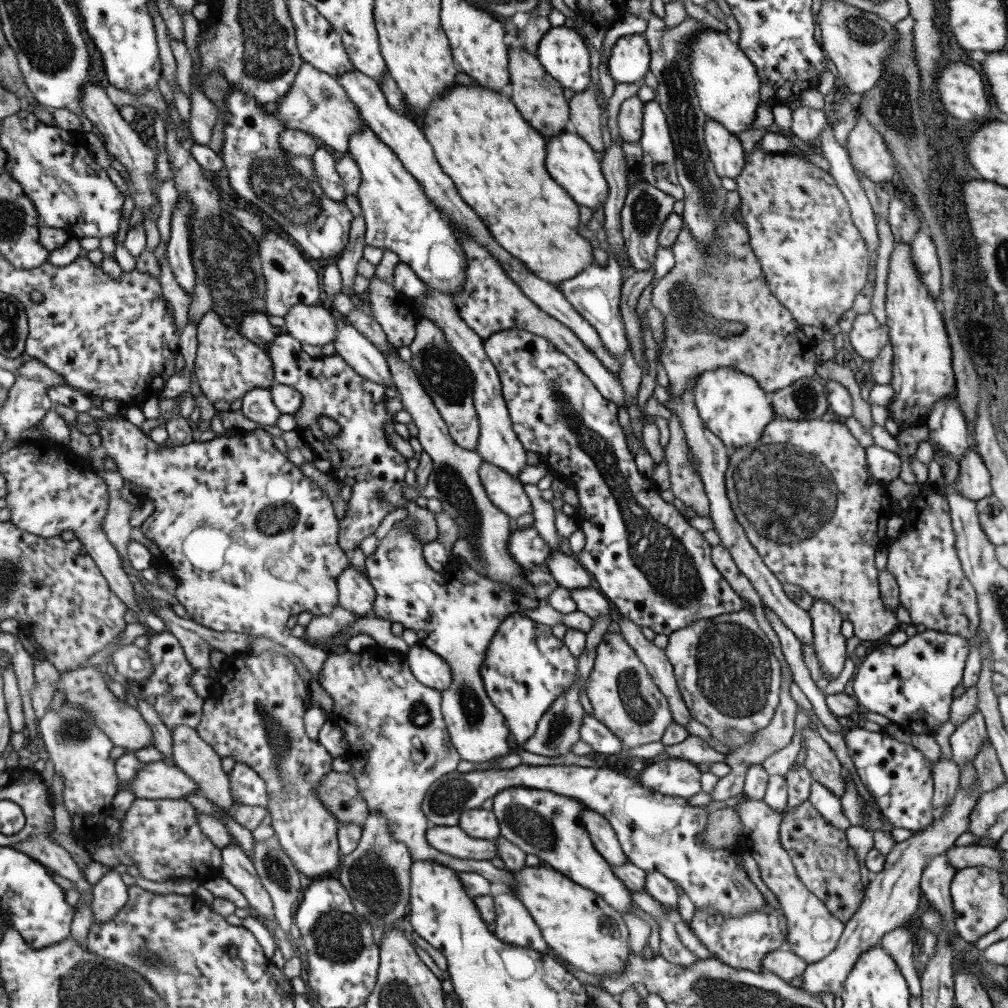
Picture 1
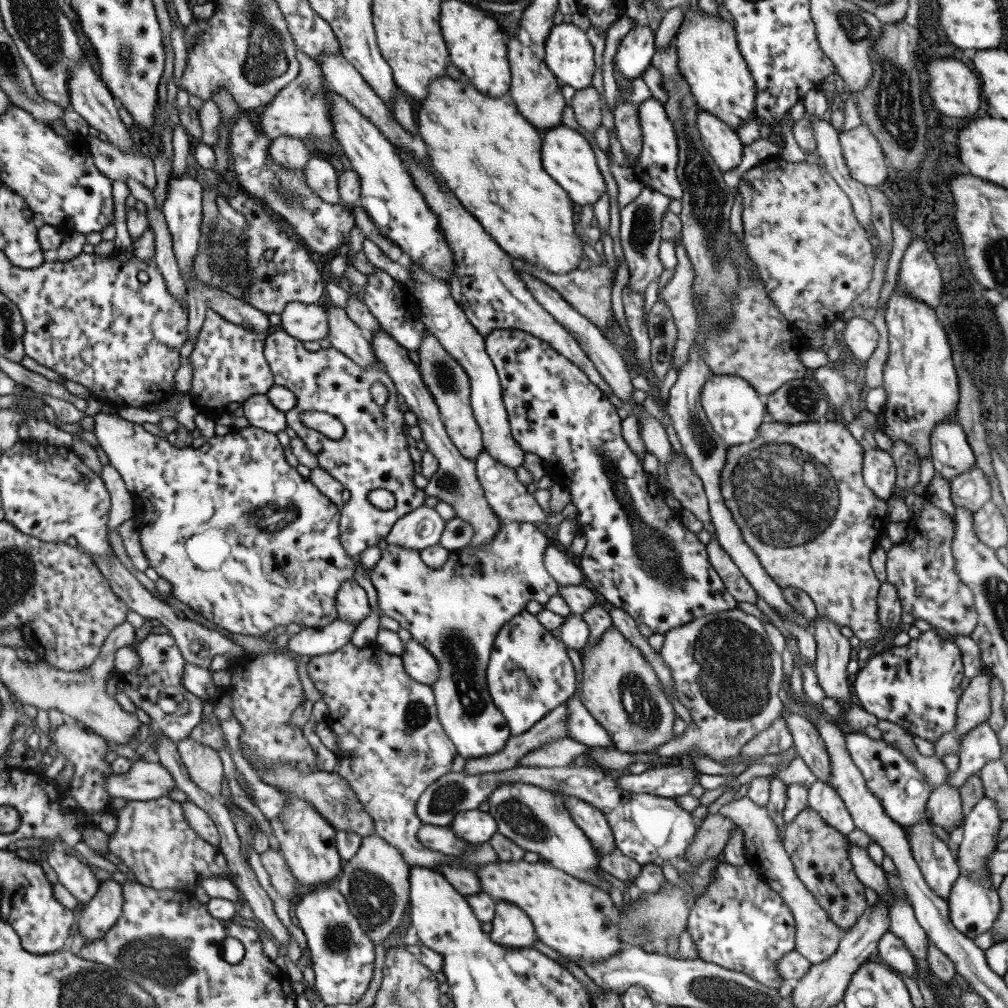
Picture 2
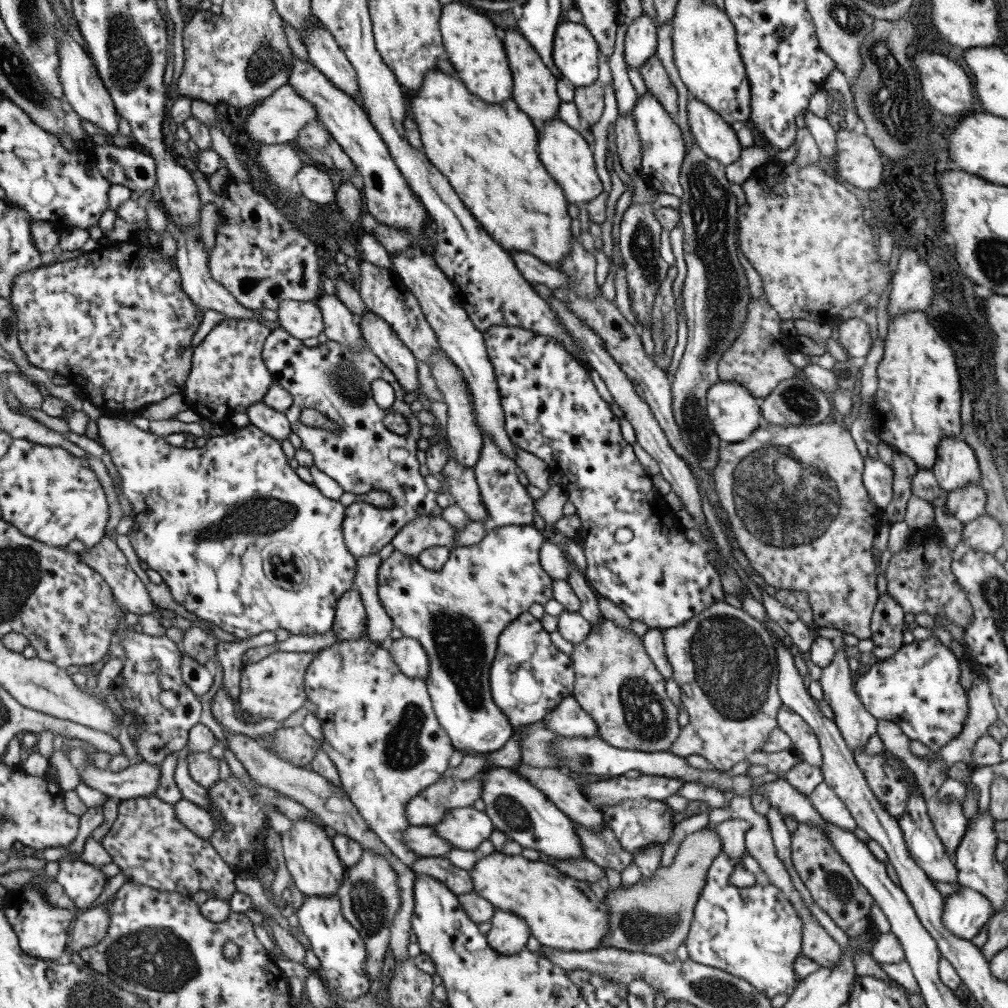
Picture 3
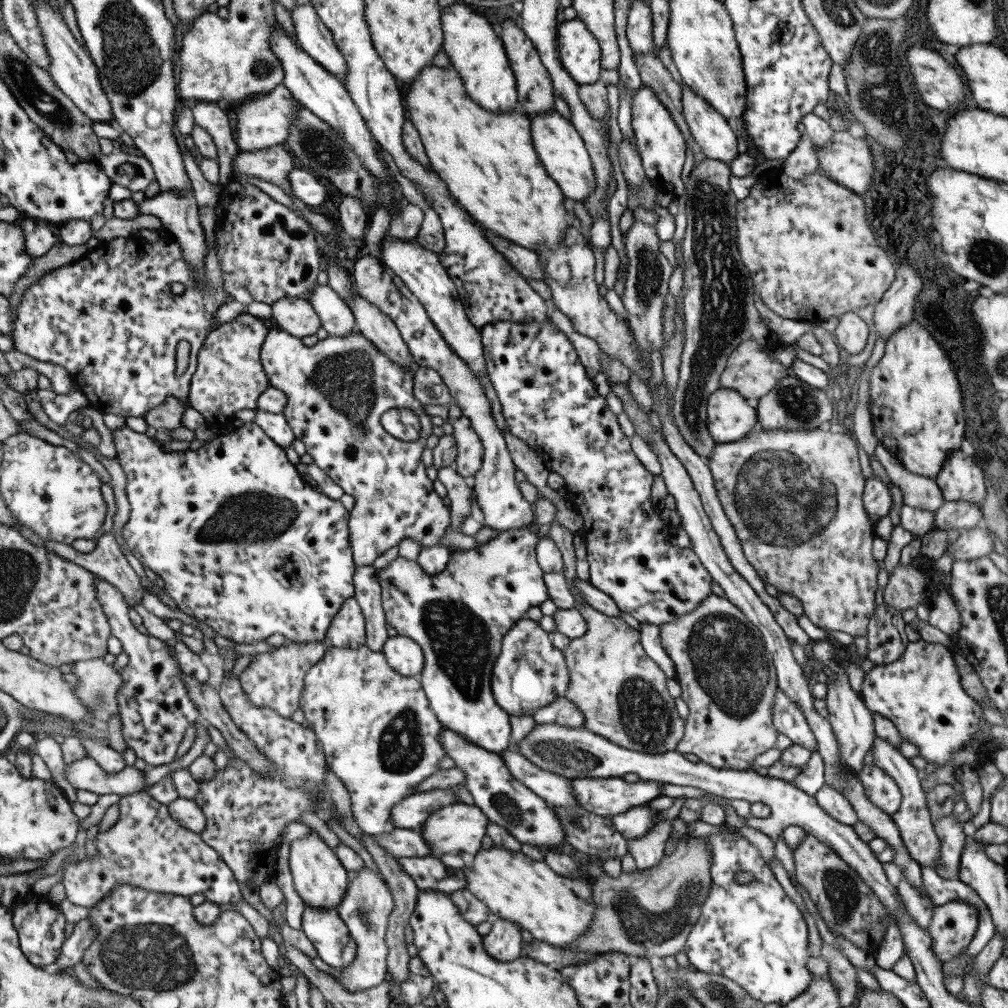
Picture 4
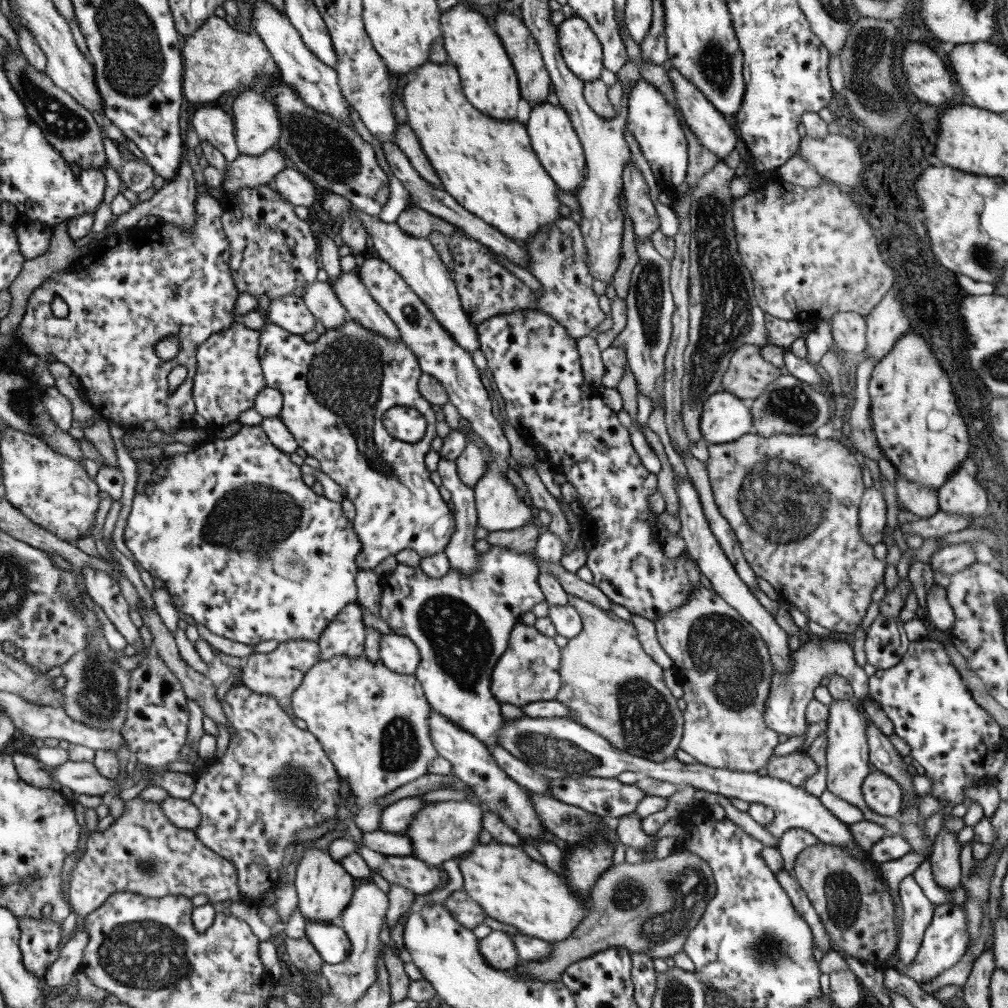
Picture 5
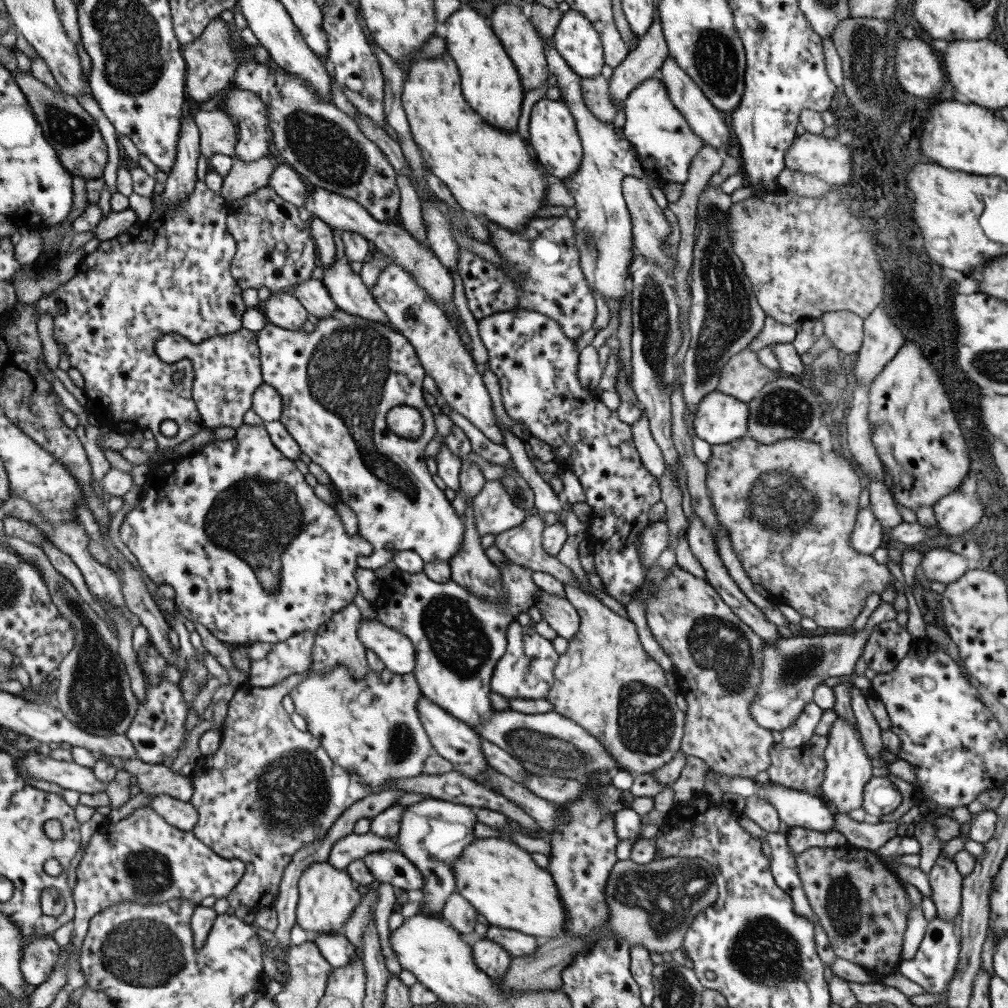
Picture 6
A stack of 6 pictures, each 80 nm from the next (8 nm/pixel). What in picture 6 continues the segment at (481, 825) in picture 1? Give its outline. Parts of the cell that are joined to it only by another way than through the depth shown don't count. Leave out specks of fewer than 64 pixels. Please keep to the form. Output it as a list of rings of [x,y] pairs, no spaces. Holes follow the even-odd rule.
[[[434,799],[421,800],[402,812],[394,837],[397,850],[421,873],[421,909],[419,913],[440,914],[450,894],[455,892],[450,864],[474,838],[474,808]]]

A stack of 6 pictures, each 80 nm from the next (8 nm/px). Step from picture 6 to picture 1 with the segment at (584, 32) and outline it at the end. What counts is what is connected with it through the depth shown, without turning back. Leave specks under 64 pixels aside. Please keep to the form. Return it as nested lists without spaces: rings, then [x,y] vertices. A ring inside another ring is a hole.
[[[569,24],[549,27],[541,36],[535,58],[543,66],[545,73],[553,78],[562,89],[578,93],[590,87],[589,52],[579,35]]]

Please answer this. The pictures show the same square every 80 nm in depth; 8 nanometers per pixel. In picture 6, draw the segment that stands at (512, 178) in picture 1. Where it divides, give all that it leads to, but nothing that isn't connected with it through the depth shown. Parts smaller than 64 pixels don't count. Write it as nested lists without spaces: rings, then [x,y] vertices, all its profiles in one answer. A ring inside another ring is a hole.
[[[449,54],[431,59],[415,60],[400,92],[400,102],[406,115],[413,142],[419,149],[424,166],[439,178],[457,204],[475,216],[485,215],[491,222],[510,231],[520,231],[527,221],[535,218],[535,210],[544,204],[549,177],[536,162],[531,146],[527,146],[518,132],[503,132],[487,126],[481,118],[465,104],[460,93],[460,77]]]

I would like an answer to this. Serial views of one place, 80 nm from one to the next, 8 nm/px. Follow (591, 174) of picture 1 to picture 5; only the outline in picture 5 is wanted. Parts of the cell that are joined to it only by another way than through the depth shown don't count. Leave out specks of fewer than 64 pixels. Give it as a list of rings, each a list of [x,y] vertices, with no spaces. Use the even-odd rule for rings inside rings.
[[[543,102],[543,104],[531,107],[525,128],[531,148],[548,177],[551,178],[557,189],[565,190],[567,194],[574,196],[577,188],[581,188],[581,184],[583,184],[586,164],[581,143],[567,114],[558,105],[551,106],[548,102]]]

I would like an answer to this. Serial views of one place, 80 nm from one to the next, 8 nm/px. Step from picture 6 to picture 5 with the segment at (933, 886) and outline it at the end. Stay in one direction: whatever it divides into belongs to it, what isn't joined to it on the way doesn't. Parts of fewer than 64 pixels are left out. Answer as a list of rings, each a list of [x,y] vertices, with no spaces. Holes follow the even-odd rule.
[[[941,827],[935,837],[933,850],[927,861],[930,864],[931,874],[937,886],[954,890],[960,886],[961,868],[959,867],[959,843],[956,841],[957,832],[949,832]]]

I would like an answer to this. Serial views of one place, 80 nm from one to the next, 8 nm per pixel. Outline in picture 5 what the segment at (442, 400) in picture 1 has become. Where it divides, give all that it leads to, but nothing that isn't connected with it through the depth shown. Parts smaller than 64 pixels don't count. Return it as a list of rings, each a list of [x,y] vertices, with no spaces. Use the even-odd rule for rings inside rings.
[[[459,419],[459,429],[466,438],[465,448],[463,452],[454,460],[456,464],[456,473],[459,477],[459,480],[466,484],[469,488],[476,486],[477,481],[481,478],[481,475],[486,469],[486,455],[479,451],[479,448],[469,441],[463,428],[467,428],[468,422],[465,419]]]

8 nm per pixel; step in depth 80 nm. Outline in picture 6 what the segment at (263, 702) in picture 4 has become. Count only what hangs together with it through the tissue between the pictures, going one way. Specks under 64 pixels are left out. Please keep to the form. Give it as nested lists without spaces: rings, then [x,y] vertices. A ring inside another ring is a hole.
[[[300,632],[283,642],[270,645],[269,653],[262,660],[249,660],[249,676],[246,684],[268,689],[282,685],[284,678],[308,673],[311,668],[311,650],[314,634]]]

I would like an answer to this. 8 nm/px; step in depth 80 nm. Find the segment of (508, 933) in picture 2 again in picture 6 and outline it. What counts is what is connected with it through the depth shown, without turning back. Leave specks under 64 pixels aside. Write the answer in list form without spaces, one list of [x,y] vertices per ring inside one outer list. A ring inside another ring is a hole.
[[[481,939],[470,947],[473,964],[490,978],[500,980],[513,958],[492,940]]]

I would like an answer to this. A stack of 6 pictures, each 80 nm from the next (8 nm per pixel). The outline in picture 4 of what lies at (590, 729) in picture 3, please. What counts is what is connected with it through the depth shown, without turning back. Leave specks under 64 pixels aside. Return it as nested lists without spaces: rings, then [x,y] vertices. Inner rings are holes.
[[[564,696],[556,698],[548,705],[535,709],[532,714],[535,723],[555,723],[566,727],[584,727],[581,712]]]

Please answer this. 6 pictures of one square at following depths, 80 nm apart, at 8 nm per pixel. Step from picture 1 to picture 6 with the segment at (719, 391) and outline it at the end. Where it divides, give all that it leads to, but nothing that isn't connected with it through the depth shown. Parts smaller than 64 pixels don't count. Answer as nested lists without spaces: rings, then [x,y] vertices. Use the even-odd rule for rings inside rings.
[[[715,390],[696,404],[692,427],[707,444],[725,444],[747,436],[748,414],[746,403]]]

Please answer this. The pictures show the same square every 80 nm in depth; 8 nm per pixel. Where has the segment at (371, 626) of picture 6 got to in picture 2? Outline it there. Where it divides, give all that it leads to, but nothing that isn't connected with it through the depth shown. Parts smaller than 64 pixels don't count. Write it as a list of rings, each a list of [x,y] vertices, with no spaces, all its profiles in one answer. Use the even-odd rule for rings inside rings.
[[[413,639],[403,641],[400,658],[403,669],[413,680],[429,685],[437,678],[439,667],[437,660],[429,654],[424,646]]]

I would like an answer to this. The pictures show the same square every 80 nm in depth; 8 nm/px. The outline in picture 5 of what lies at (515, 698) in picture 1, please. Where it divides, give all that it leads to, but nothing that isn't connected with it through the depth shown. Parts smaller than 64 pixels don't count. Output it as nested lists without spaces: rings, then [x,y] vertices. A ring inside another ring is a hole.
[[[520,620],[511,627],[506,642],[507,650],[499,657],[490,674],[490,691],[497,702],[523,706],[527,703],[553,700],[561,686],[560,648],[552,637],[543,636],[533,625],[525,625]]]

